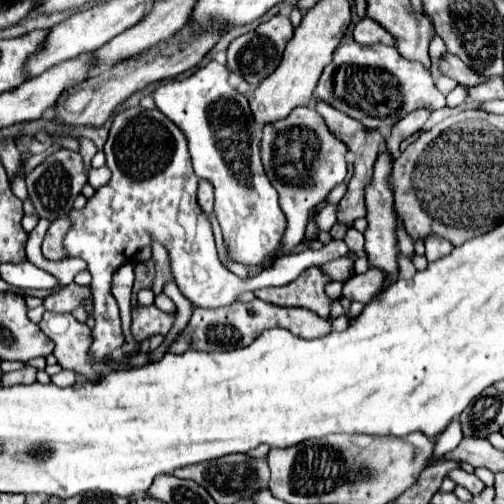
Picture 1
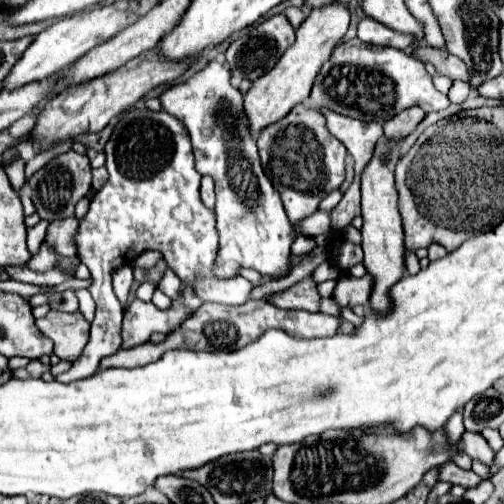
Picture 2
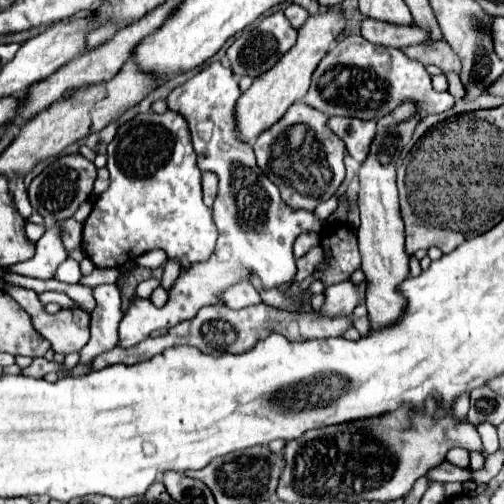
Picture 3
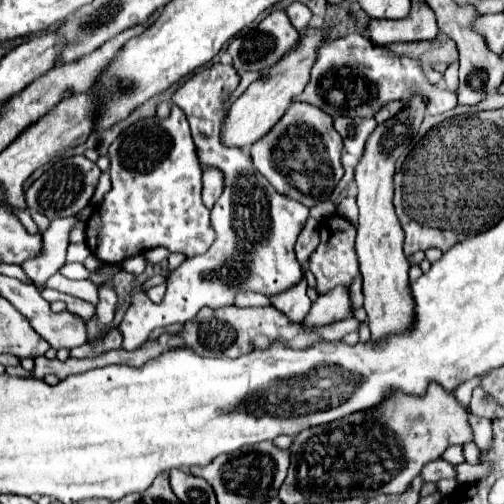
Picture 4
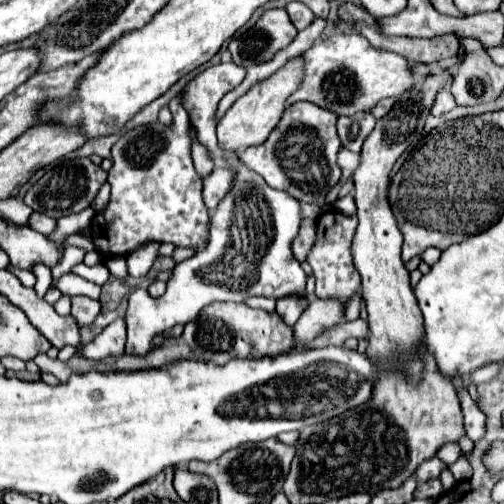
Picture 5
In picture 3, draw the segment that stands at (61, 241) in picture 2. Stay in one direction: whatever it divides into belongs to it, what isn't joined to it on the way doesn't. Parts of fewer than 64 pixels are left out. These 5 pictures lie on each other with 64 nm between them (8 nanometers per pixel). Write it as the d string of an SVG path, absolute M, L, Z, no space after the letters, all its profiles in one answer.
M68 218L62 222L62 230L64 230L66 250L72 250L82 244L82 224L80 222L76 222L74 218Z

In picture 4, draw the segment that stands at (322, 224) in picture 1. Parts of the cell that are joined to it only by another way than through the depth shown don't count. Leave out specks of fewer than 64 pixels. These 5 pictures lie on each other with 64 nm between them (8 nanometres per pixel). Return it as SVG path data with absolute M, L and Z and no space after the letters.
M212 64L194 74L172 96L172 102L184 110L190 122L200 164L220 168L226 178L224 192L212 208L212 228L216 232L216 240L206 254L186 258L176 270L170 272L168 290L160 304L154 304L142 290L132 294L130 308L120 322L124 350L142 348L154 328L194 320L204 306L218 308L234 304L238 290L276 296L304 278L294 256L294 242L308 218L308 208L284 194L278 194L268 180L252 168L244 150L220 144L220 124L226 116L222 102L236 90L238 84L240 74L232 64Z

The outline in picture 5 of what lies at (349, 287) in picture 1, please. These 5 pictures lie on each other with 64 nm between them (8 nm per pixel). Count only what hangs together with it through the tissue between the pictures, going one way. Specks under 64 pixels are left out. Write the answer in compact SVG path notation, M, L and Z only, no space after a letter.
M312 300L304 314L294 324L294 338L298 342L312 342L322 336L326 330L336 326L344 316L342 304L332 304L332 300Z

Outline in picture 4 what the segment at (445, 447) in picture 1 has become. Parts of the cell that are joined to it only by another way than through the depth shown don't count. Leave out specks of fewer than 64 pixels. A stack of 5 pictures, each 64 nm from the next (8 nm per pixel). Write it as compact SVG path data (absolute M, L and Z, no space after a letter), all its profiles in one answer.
M476 376L476 378L472 378L472 380L468 380L468 382L464 382L464 384L460 384L458 388L456 388L456 392L454 392L454 396L458 398L458 402L466 408L468 406L468 402L470 402L470 396L472 396L472 390L480 384L480 380L482 380L484 376Z

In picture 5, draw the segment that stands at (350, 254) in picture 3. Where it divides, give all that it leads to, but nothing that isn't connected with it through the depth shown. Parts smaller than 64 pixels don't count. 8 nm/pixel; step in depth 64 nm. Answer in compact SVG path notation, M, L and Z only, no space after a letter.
M328 210L322 214L316 226L316 242L308 254L308 262L316 276L316 296L320 300L338 300L342 304L348 304L350 298L362 290L360 276L356 274L356 268L350 256L350 244L356 232L356 222L358 222L356 214L346 216L338 210Z

